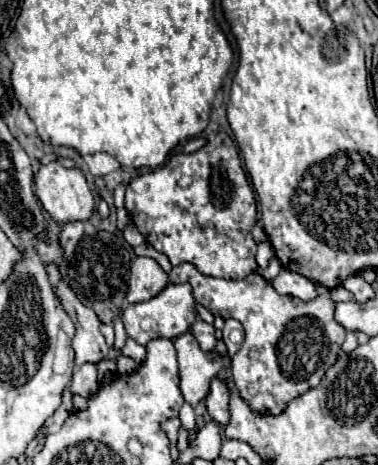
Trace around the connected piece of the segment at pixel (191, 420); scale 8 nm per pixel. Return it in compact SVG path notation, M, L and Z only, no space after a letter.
M183 406L181 412L179 412L179 418L181 418L181 426L189 430L189 440L195 438L197 434L197 426L195 426L195 412L191 406Z

